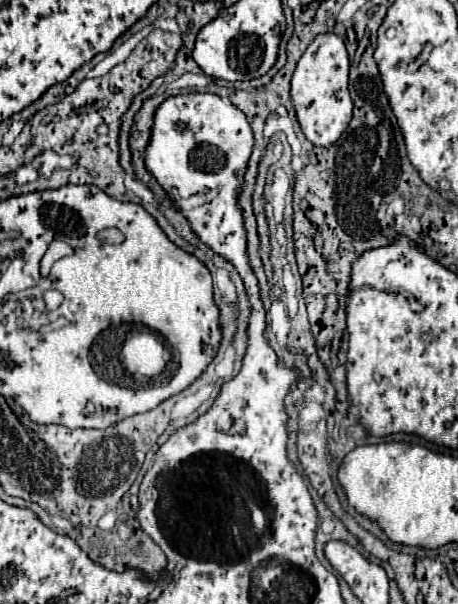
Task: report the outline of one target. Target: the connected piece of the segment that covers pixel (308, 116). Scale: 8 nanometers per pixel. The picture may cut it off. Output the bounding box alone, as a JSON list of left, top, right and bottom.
[291,33,353,147]

